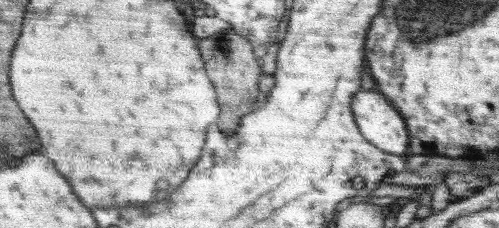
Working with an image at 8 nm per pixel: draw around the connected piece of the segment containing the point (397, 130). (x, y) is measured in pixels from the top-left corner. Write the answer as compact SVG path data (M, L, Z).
M376 87L353 97L354 117L367 141L389 154L408 156L411 132L395 104Z

